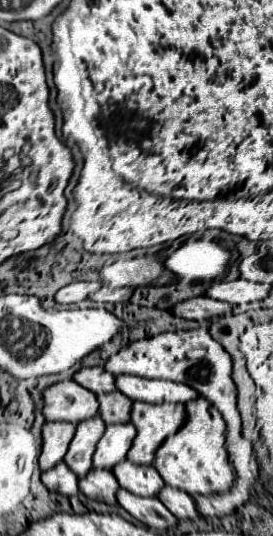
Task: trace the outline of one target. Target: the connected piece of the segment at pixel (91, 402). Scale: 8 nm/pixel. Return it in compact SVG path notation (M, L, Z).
M73 380L49 386L49 390L45 390L43 394L43 402L45 420L63 420L77 424L99 414L99 402L95 394Z

